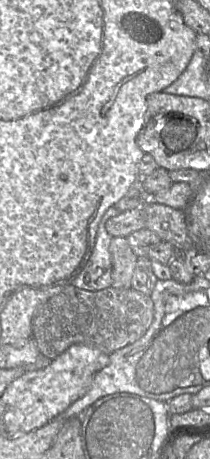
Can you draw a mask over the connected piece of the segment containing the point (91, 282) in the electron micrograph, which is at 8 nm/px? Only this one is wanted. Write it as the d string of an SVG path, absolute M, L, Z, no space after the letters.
M113 205L102 216L92 254L72 285L89 291L102 290L112 285L112 255L109 250L112 236L107 232L106 223L119 213L119 209Z

